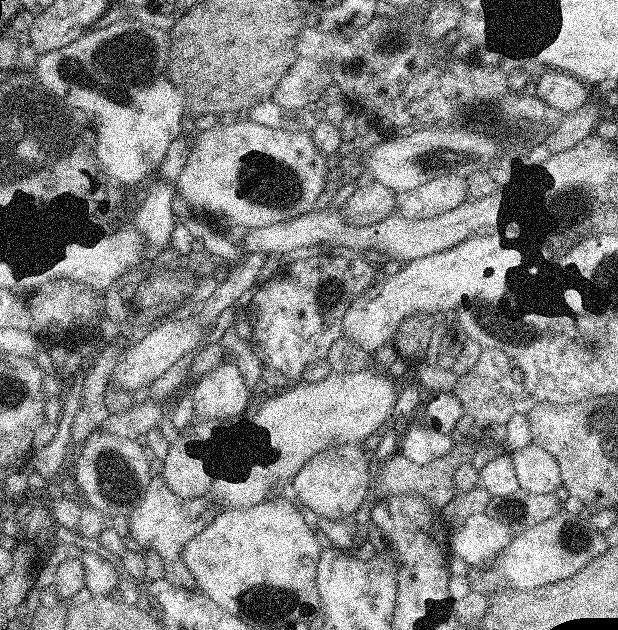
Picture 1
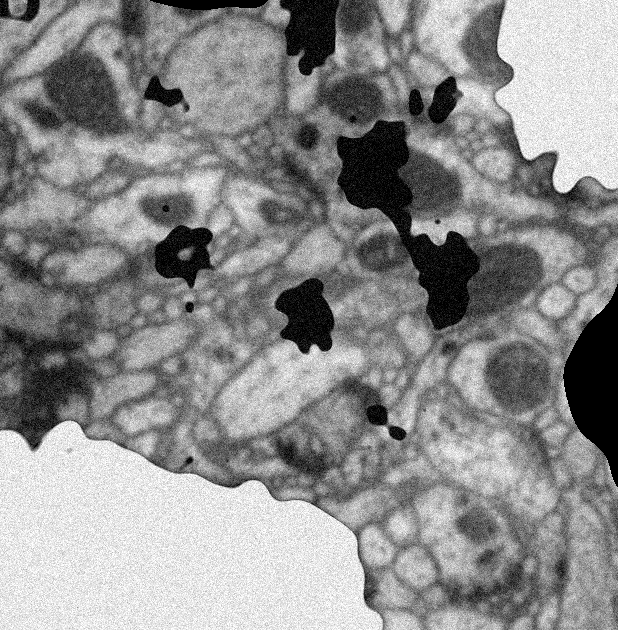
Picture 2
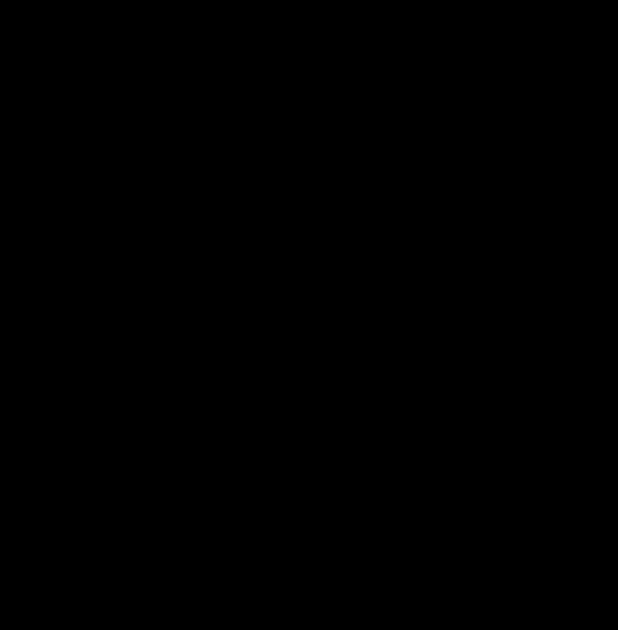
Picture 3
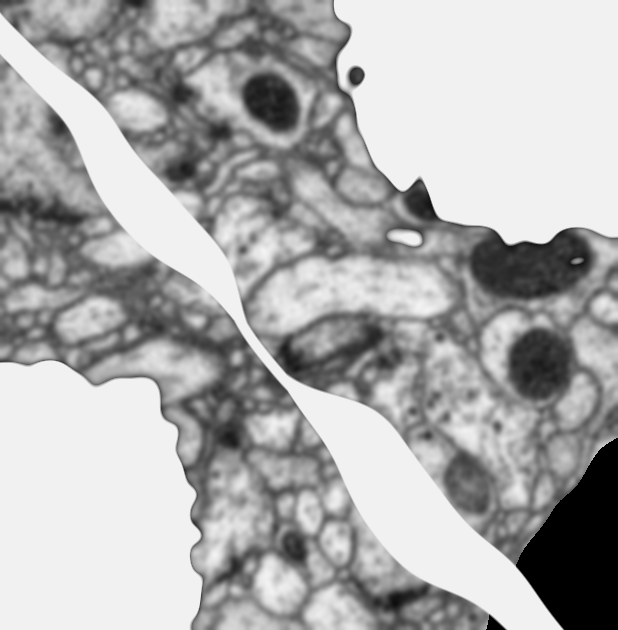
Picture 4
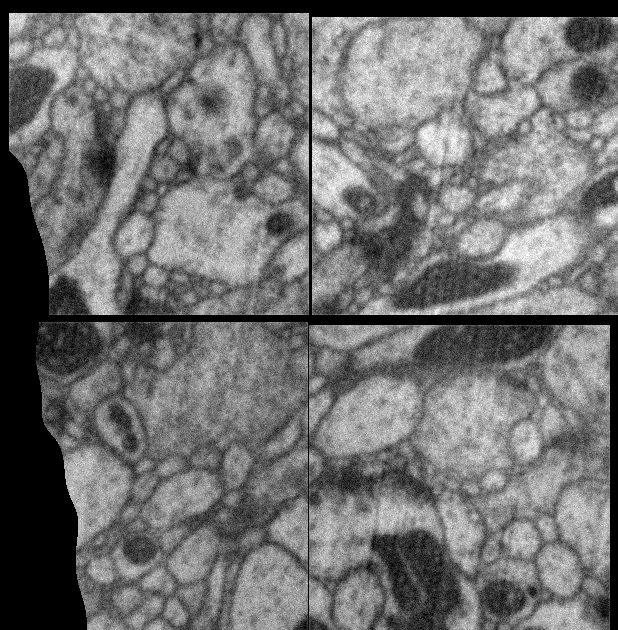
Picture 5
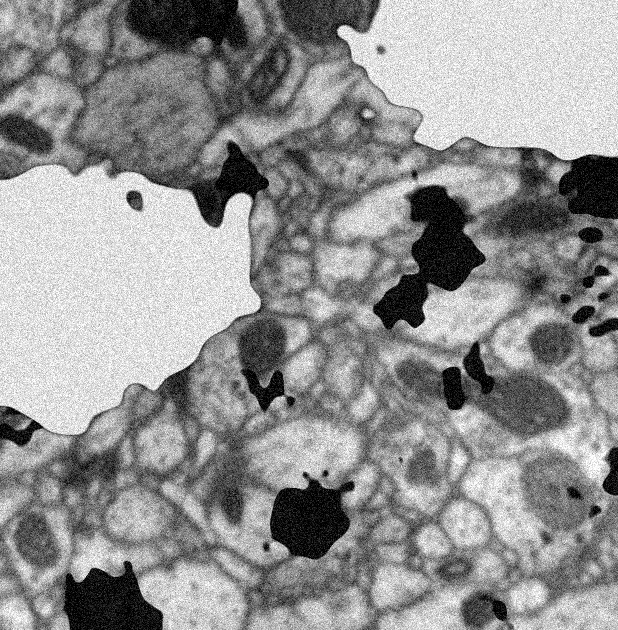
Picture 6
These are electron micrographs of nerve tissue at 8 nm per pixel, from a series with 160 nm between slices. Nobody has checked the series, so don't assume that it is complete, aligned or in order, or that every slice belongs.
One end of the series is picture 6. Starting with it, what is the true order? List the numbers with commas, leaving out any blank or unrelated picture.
6, 1, 4, 2, 5

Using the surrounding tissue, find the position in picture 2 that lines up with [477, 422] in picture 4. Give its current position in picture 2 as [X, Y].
[476, 458]

